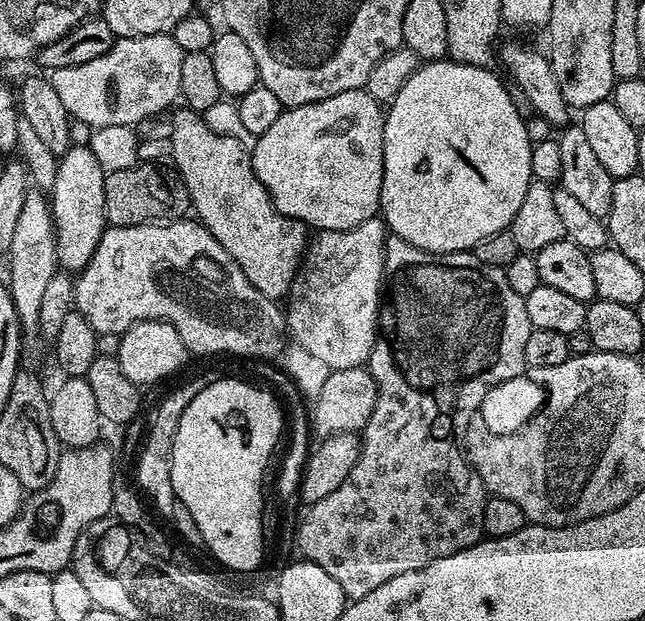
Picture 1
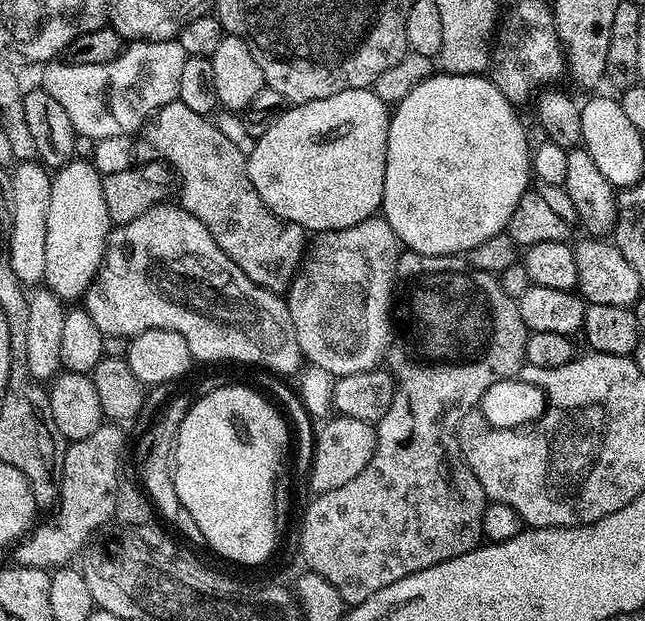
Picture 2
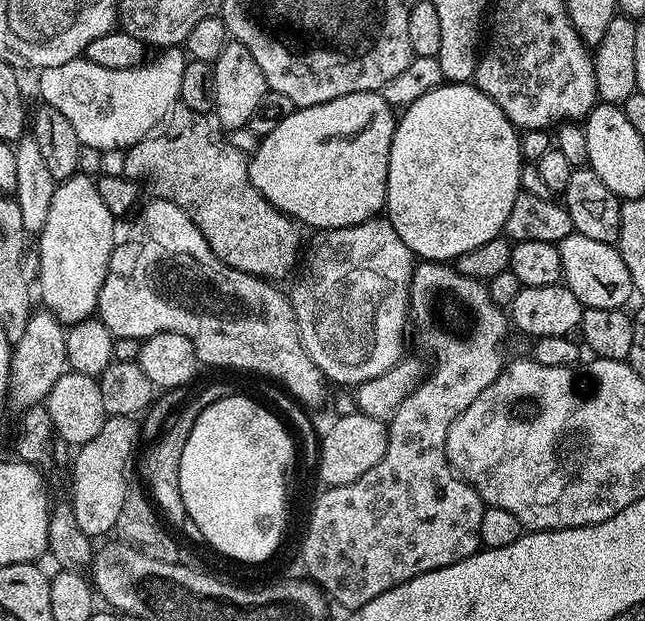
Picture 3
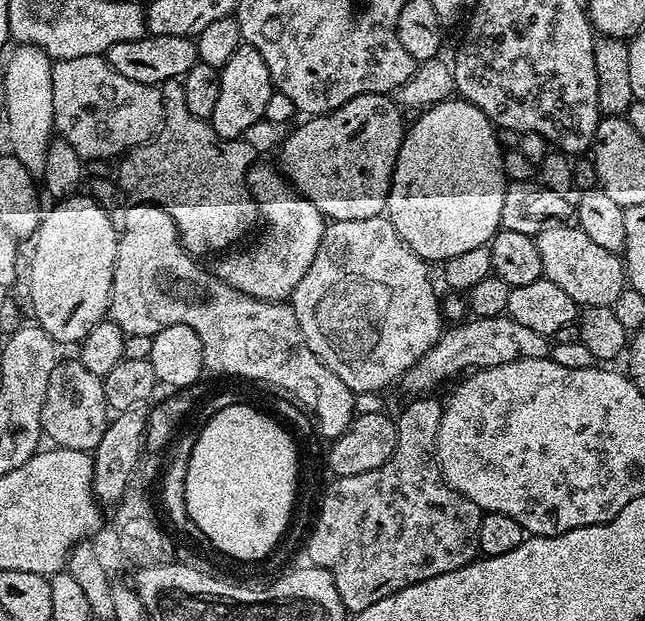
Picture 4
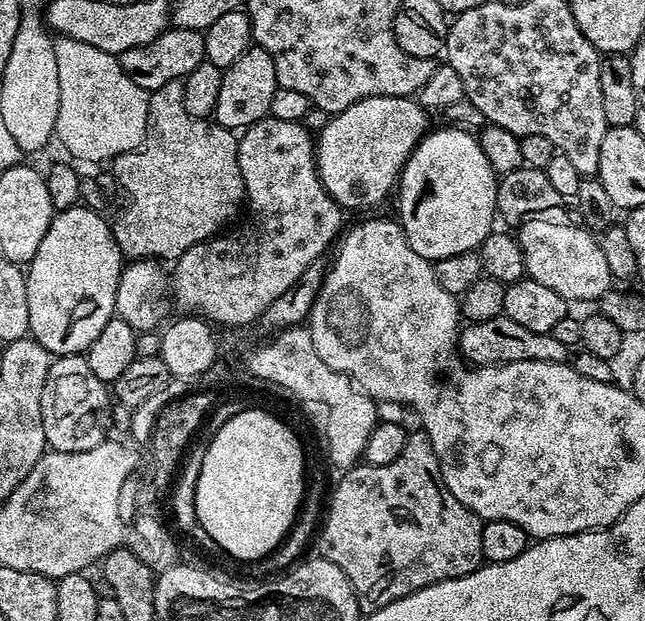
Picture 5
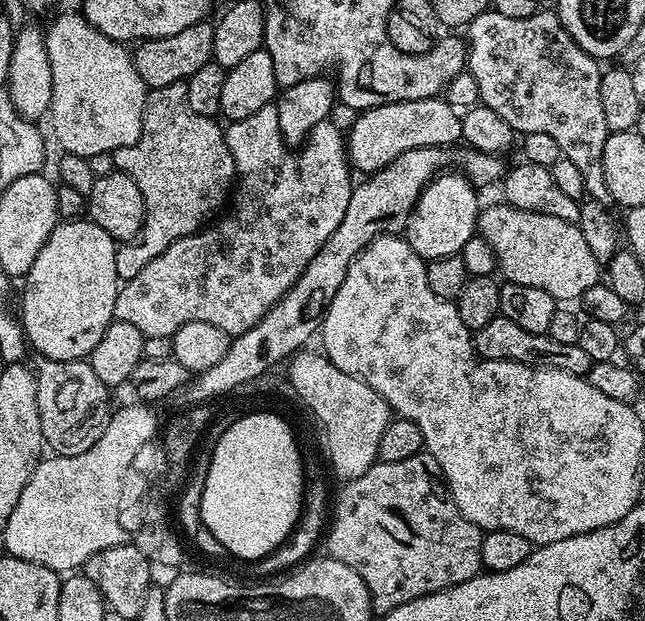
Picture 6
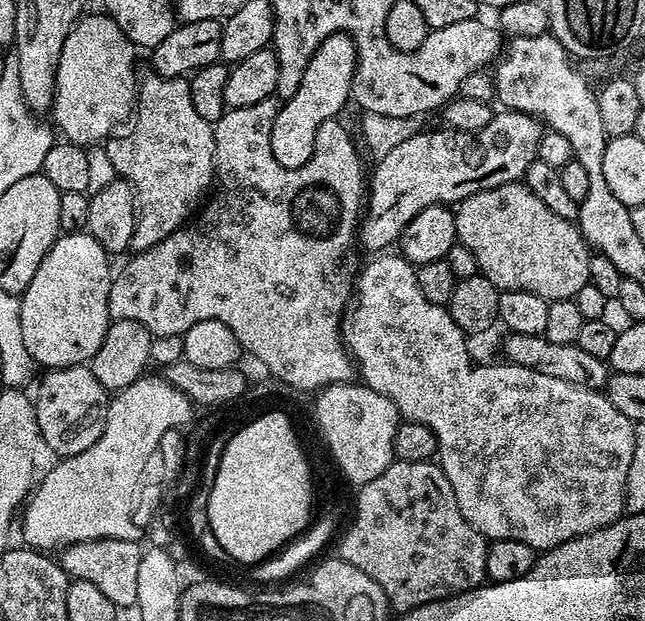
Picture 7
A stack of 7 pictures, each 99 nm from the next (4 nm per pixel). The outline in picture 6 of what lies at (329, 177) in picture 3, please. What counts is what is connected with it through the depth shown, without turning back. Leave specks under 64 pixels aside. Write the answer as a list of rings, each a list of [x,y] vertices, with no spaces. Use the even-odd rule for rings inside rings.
[[[440,96],[414,102],[390,102],[367,108],[355,117],[352,129],[346,132],[346,147],[351,167],[357,173],[371,174],[382,170],[394,158],[416,147],[456,146],[461,143],[461,113]]]

